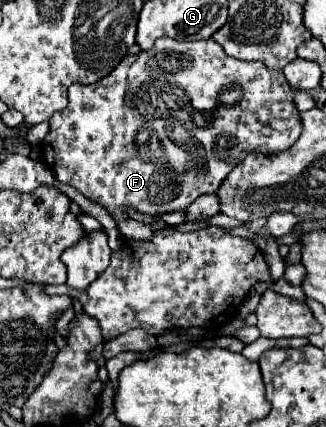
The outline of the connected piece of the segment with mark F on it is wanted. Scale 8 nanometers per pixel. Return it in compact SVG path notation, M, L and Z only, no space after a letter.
M162 37L154 43L150 51L140 51L138 55L126 55L118 67L102 77L100 81L92 85L72 85L68 89L68 107L60 113L54 113L50 119L50 131L46 139L40 143L40 153L46 159L46 165L54 171L56 179L68 185L74 185L86 199L92 203L102 205L114 219L130 219L128 209L136 209L138 213L160 217L166 213L174 213L180 209L186 209L194 199L206 193L216 193L220 183L228 177L228 173L252 151L260 151L264 155L278 153L282 149L288 149L296 143L296 139L302 133L302 119L300 111L294 103L294 89L288 85L282 71L268 69L260 61L240 61L222 51L222 47L214 39L202 39L202 41L174 41L168 37Z

